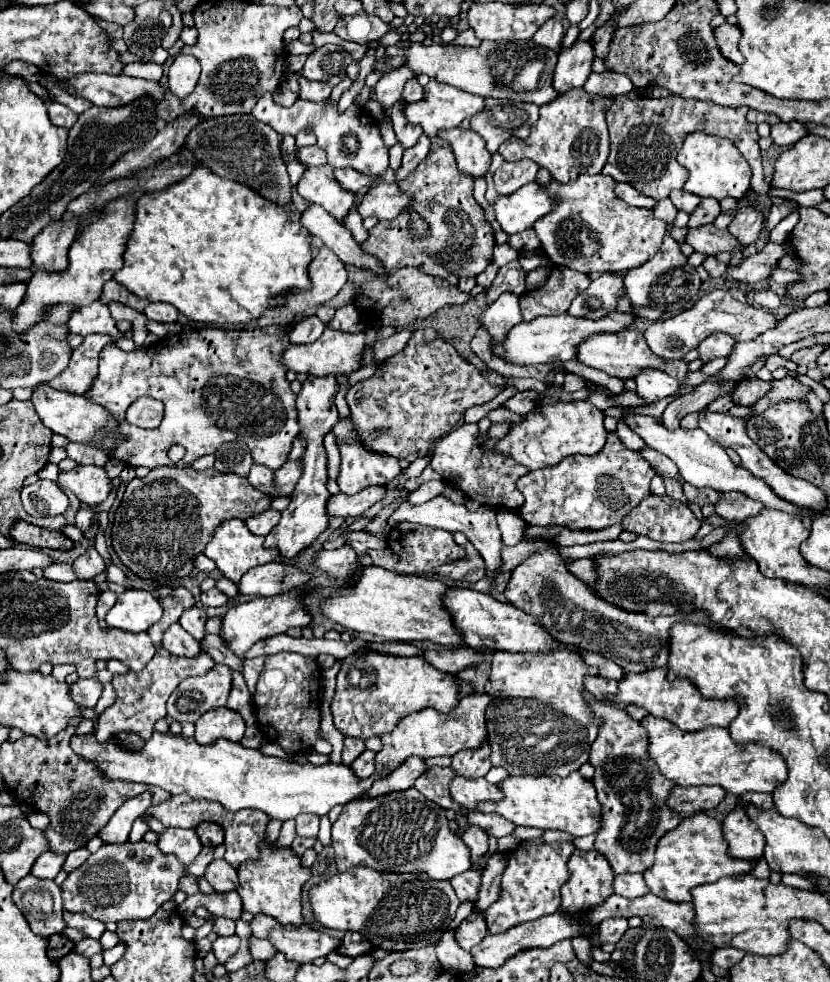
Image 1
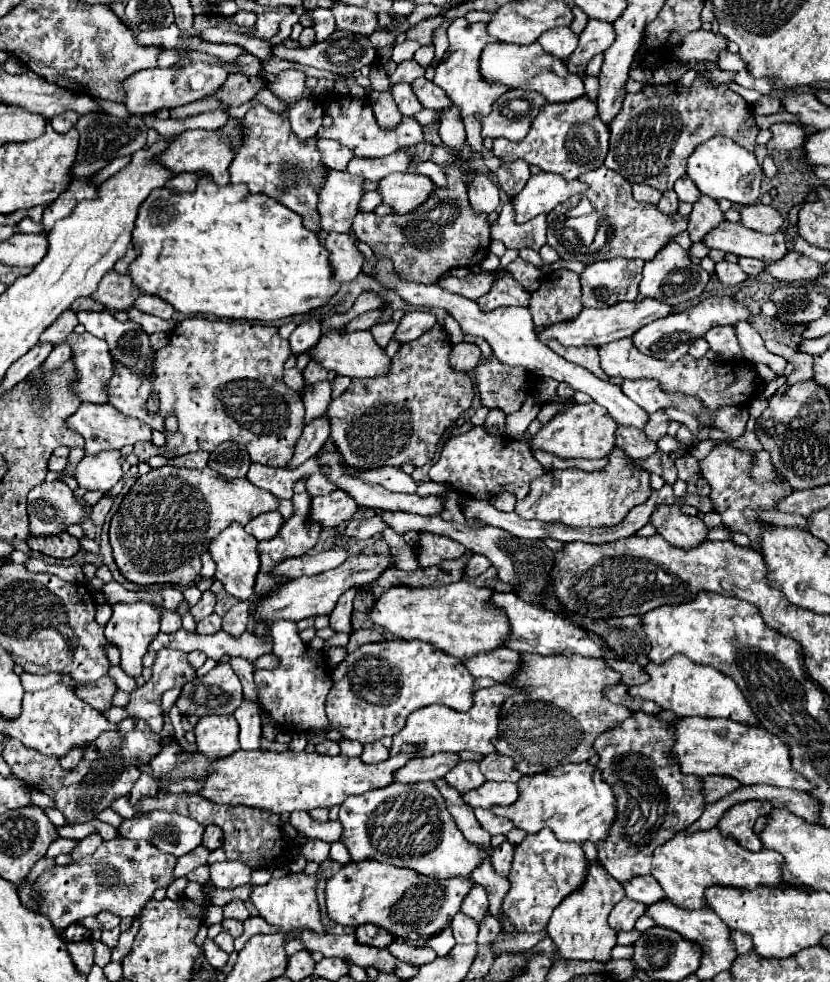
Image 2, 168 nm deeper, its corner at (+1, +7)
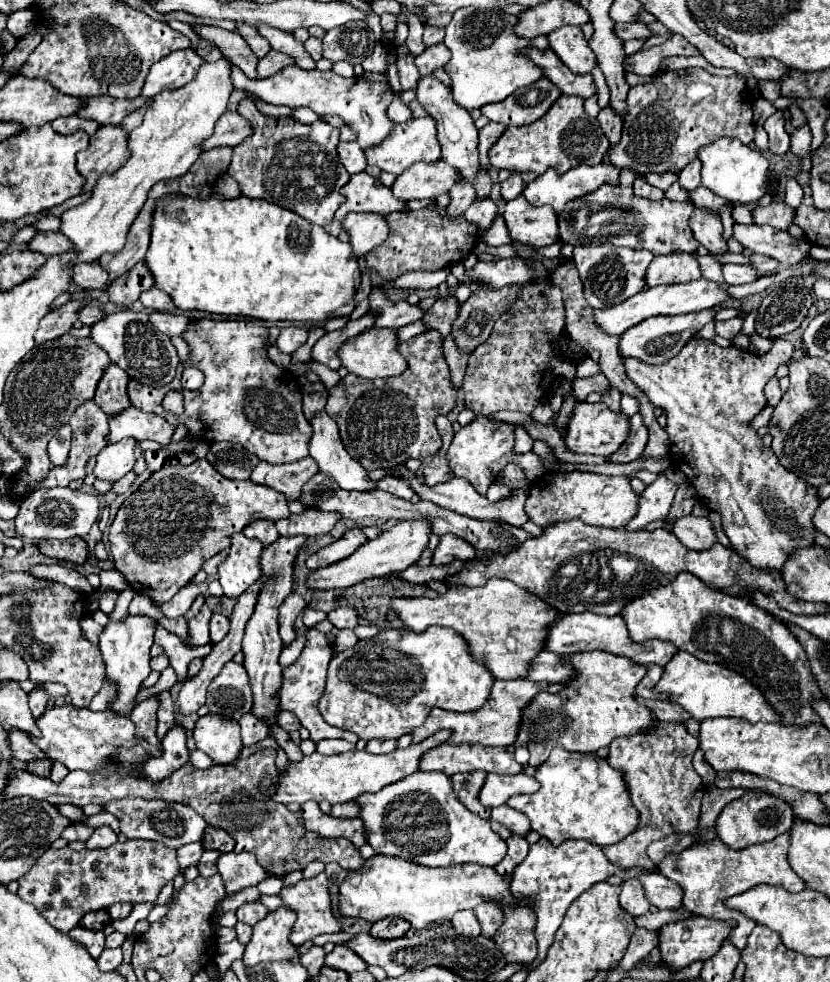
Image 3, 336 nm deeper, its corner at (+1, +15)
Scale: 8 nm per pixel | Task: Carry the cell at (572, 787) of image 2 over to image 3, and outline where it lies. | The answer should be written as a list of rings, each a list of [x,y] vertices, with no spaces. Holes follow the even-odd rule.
[[[555,747],[548,760],[537,768],[535,779],[539,781],[540,789],[531,795],[513,795],[507,805],[525,813],[531,819],[533,831],[537,831],[541,837],[549,839],[553,845],[561,845],[567,839],[583,839],[593,845],[605,847],[615,845],[633,829],[639,825],[639,813],[631,803],[623,773],[613,769],[605,759],[601,759],[601,767],[595,753],[577,753],[564,750],[562,747]]]

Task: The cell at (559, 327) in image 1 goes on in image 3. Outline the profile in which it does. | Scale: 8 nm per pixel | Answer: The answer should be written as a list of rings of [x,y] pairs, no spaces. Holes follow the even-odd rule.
[[[697,279],[697,281],[677,283],[677,285],[657,285],[657,287],[651,287],[647,291],[641,291],[629,297],[625,303],[613,305],[611,309],[603,309],[603,311],[595,309],[595,321],[609,335],[623,335],[629,327],[655,315],[681,315],[681,313],[691,313],[691,311],[715,309],[715,307],[723,307],[725,301],[729,301],[729,293],[719,283],[709,281],[709,279]]]

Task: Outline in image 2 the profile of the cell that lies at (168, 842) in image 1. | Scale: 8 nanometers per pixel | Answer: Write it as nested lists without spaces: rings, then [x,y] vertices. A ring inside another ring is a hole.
[[[151,811],[145,813],[141,819],[123,819],[119,835],[127,839],[145,839],[157,849],[181,857],[201,845],[203,825],[179,813]]]

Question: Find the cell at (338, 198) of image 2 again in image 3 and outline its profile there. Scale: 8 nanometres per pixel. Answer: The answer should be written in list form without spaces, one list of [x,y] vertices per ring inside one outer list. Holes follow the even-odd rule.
[[[363,173],[351,177],[351,181],[341,189],[347,201],[335,213],[337,221],[343,221],[349,211],[371,211],[379,215],[389,215],[395,211],[407,211],[407,201],[393,197],[391,189],[379,179]]]

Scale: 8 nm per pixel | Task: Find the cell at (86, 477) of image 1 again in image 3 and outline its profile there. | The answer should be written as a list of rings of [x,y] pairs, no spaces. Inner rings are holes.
[[[123,439],[119,443],[109,443],[99,455],[95,463],[95,475],[103,481],[119,481],[125,477],[135,465],[135,447],[137,441]]]

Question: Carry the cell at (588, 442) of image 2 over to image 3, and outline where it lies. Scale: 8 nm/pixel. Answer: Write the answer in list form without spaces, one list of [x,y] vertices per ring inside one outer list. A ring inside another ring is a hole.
[[[581,401],[577,403],[575,413],[569,421],[565,443],[567,443],[567,449],[573,453],[591,453],[591,455],[609,457],[625,443],[627,435],[629,435],[629,417],[613,413],[611,409],[607,409],[605,403]]]

